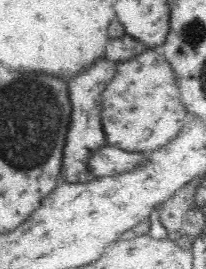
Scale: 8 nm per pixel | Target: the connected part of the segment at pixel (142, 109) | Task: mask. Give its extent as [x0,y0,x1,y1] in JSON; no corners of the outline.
[102,49,186,152]

